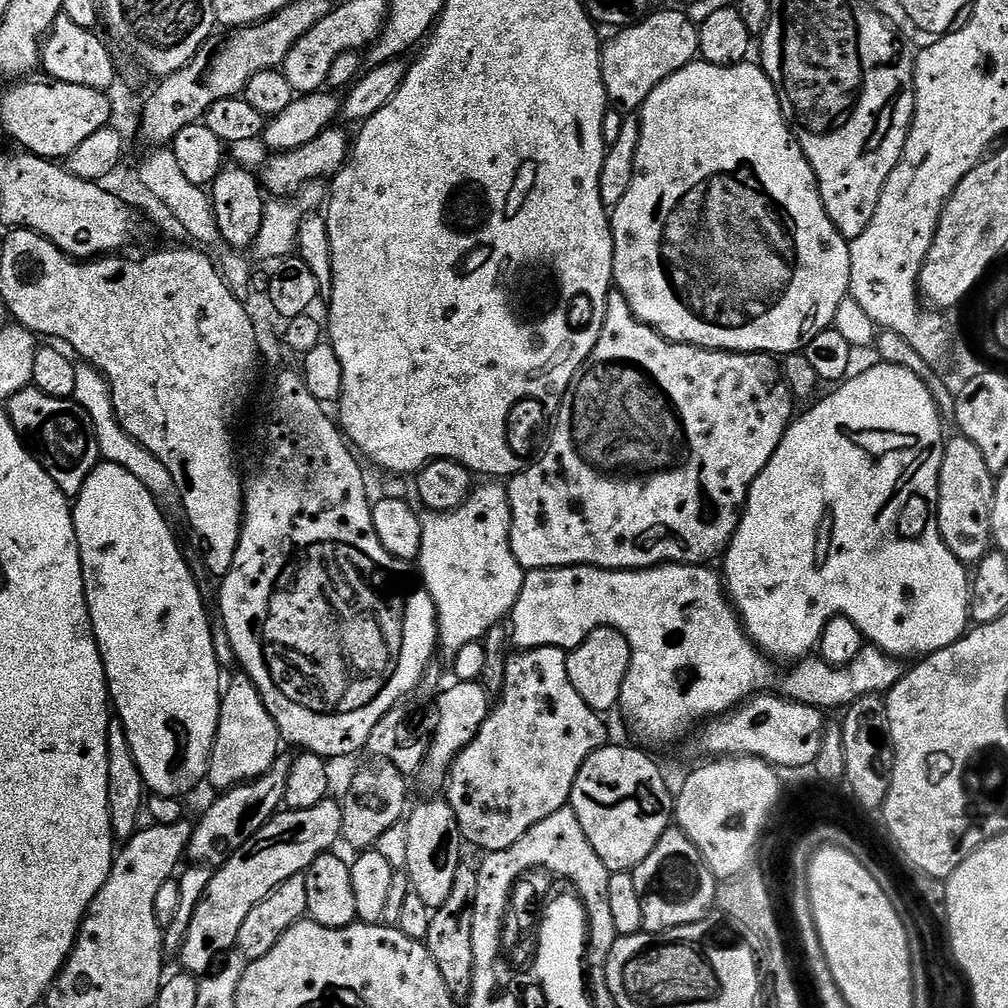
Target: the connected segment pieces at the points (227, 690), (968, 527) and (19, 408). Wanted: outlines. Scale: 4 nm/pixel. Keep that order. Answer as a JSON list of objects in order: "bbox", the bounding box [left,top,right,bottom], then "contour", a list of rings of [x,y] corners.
[{"bbox":[207,674,281,790],"contour":[[[237,674],[229,684],[227,681],[220,698],[220,717],[208,759],[207,783],[212,783],[216,790],[227,790],[265,776],[281,755],[280,744],[280,731],[270,710],[266,710],[266,702],[262,702],[262,694],[248,676]]]},{"bbox":[938,434,996,566],"contour":[[[956,434],[944,446],[940,467],[938,490],[938,526],[946,546],[965,566],[975,566],[993,547],[992,503],[996,493],[996,481],[986,462],[970,442],[970,438]]]},{"bbox":[6,386,102,496],"contour":[[[34,386],[19,390],[9,397],[6,407],[14,430],[32,455],[40,461],[46,474],[54,478],[54,482],[64,491],[65,496],[79,496],[86,478],[102,460],[96,431],[84,407],[77,404],[75,399],[50,398]]]}]

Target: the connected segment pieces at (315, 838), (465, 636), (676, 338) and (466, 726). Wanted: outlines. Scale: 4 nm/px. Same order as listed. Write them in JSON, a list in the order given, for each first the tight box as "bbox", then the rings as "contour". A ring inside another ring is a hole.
[{"bbox":[178,798,343,974],"contour":[[[329,798],[318,802],[318,806],[310,806],[310,810],[281,810],[266,822],[266,826],[262,826],[262,830],[249,836],[248,841],[225,864],[221,864],[213,871],[210,886],[206,886],[206,894],[202,894],[202,898],[196,903],[194,918],[190,918],[190,930],[178,953],[179,967],[189,974],[204,974],[221,957],[233,951],[238,938],[238,929],[242,927],[242,921],[245,920],[246,914],[250,914],[252,907],[258,902],[262,902],[262,898],[266,898],[266,894],[270,894],[275,888],[282,886],[282,882],[286,882],[286,878],[294,878],[307,872],[309,866],[320,856],[331,853],[335,849],[332,847],[336,843],[338,845],[341,843],[340,831],[342,830],[343,813],[341,801]]]},{"bbox":[418,482,526,658],"contour":[[[484,482],[481,488],[480,485],[473,487],[466,502],[454,510],[425,511],[420,517],[420,525],[422,546],[418,557],[418,576],[436,607],[439,647],[448,658],[455,658],[462,646],[483,641],[484,635],[503,621],[500,620],[503,616],[504,619],[511,617],[512,608],[518,602],[518,594],[522,594],[526,570],[520,565],[518,558],[514,558],[510,542],[512,511],[508,489],[500,482]]]},{"bbox":[610,59,850,358],"contour":[[[697,59],[691,64],[687,64],[682,70],[670,74],[648,95],[648,101],[644,103],[640,117],[640,141],[638,142],[638,154],[636,155],[636,169],[634,170],[634,182],[630,190],[626,190],[626,198],[618,202],[616,208],[611,209],[610,223],[612,226],[612,245],[614,246],[614,258],[612,259],[612,279],[615,287],[624,295],[626,302],[642,323],[648,324],[660,336],[665,336],[667,340],[673,340],[676,344],[693,344],[699,348],[710,348],[721,352],[766,352],[777,358],[783,358],[787,352],[803,353],[808,343],[813,342],[818,334],[833,327],[833,320],[838,312],[838,306],[842,300],[850,296],[848,287],[850,286],[850,244],[844,236],[830,222],[830,218],[824,209],[824,203],[820,197],[820,187],[816,181],[814,170],[810,166],[808,159],[804,157],[802,146],[794,138],[794,134],[788,128],[788,123],[784,120],[784,111],[780,105],[780,96],[776,92],[775,86],[770,82],[770,78],[764,73],[763,67],[756,62],[745,62],[742,64],[731,64],[730,66],[718,66],[717,64],[707,64],[704,59]]]},{"bbox":[418,680,490,789],"contour":[[[461,680],[452,682],[452,685],[436,700],[436,729],[432,732],[432,745],[427,745],[424,754],[424,764],[418,773],[421,780],[428,788],[443,789],[448,783],[448,771],[452,769],[454,758],[482,730],[482,722],[486,722],[490,711],[490,693],[483,683],[475,680]]]}]

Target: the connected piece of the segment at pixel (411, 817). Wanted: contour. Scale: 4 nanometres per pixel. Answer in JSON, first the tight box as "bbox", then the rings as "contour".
{"bbox":[404,799,462,910],"contour":[[[447,799],[428,800],[414,808],[406,816],[409,837],[404,868],[412,884],[411,892],[418,894],[426,906],[435,910],[442,906],[442,902],[446,902],[446,898],[450,898],[450,890],[454,890],[454,874],[458,874],[462,863],[460,831],[454,810],[448,805]]]}

